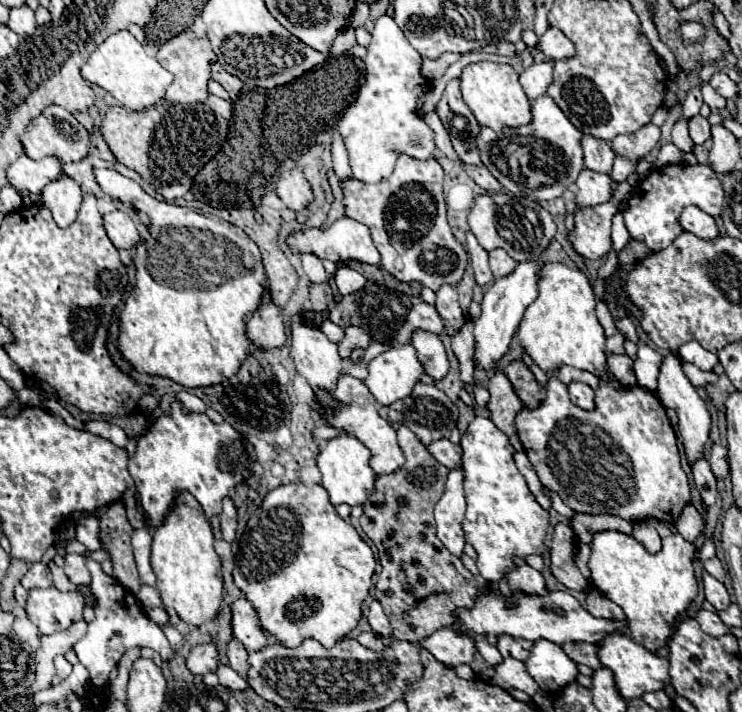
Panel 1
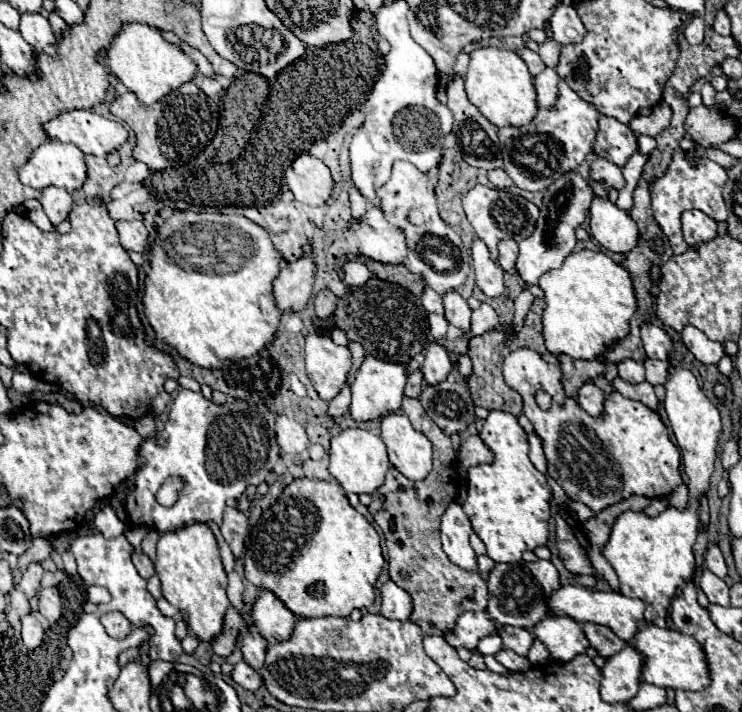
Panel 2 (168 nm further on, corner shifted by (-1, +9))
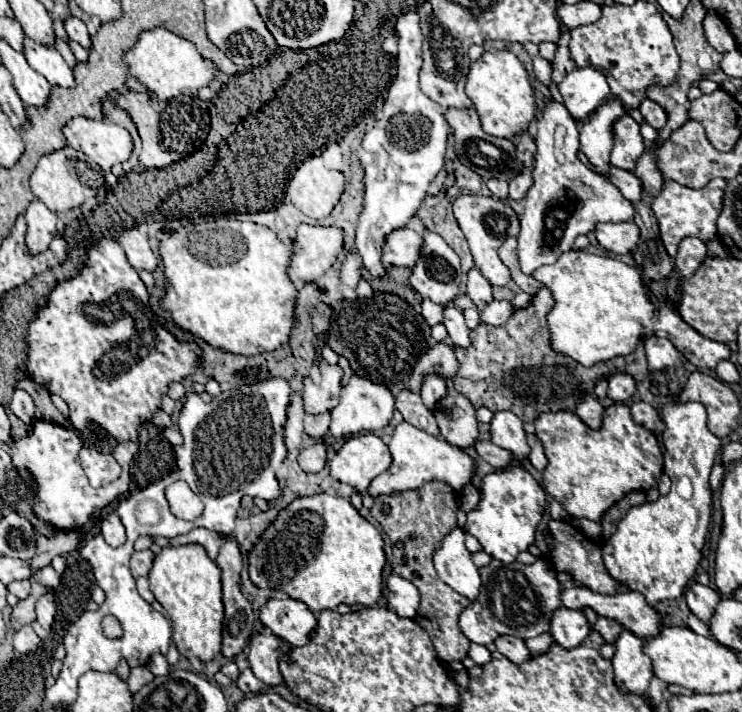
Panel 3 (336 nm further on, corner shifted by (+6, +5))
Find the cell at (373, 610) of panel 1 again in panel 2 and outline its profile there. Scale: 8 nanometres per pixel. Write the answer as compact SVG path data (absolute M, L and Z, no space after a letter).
M388 581L382 585L380 589L380 599L382 599L382 611L380 615L384 615L386 619L398 619L404 621L410 615L410 595L400 589L396 583Z

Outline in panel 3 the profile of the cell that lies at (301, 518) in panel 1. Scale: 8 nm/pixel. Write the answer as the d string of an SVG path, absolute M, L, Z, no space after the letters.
M317 493L311 497L295 499L287 509L279 513L275 523L261 535L259 543L249 553L249 577L257 587L271 587L285 591L289 597L303 601L311 611L337 609L337 605L375 605L383 591L383 567L385 567L383 537L375 525L371 525L359 511L343 497Z

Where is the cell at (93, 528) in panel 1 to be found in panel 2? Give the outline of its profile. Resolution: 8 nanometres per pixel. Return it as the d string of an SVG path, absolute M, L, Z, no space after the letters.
M112 507L100 509L100 511L96 513L96 517L94 517L94 529L96 529L98 533L102 533L104 537L108 537L108 539L122 535L124 527L126 527L126 525L116 517L116 513L114 513Z

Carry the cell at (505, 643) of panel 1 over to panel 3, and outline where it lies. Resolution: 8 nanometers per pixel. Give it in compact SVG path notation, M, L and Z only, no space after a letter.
M501 635L501 637L497 637L495 647L497 647L497 651L499 651L501 655L505 655L505 657L507 657L509 661L513 661L513 663L523 663L523 661L527 661L527 659L531 657L525 641L519 639L519 637Z

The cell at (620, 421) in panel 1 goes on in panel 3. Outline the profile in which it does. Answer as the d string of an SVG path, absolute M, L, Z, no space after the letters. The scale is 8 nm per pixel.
M615 403L605 409L603 425L597 431L589 429L575 413L557 411L541 413L535 419L535 433L541 439L545 453L549 457L549 463L543 471L543 487L575 519L585 517L591 521L601 521L603 513L611 505L621 501L623 495L627 495L629 491L647 491L651 487L657 487L657 481L663 473L663 455L655 435L645 427L637 425L629 413L629 407L623 403Z

